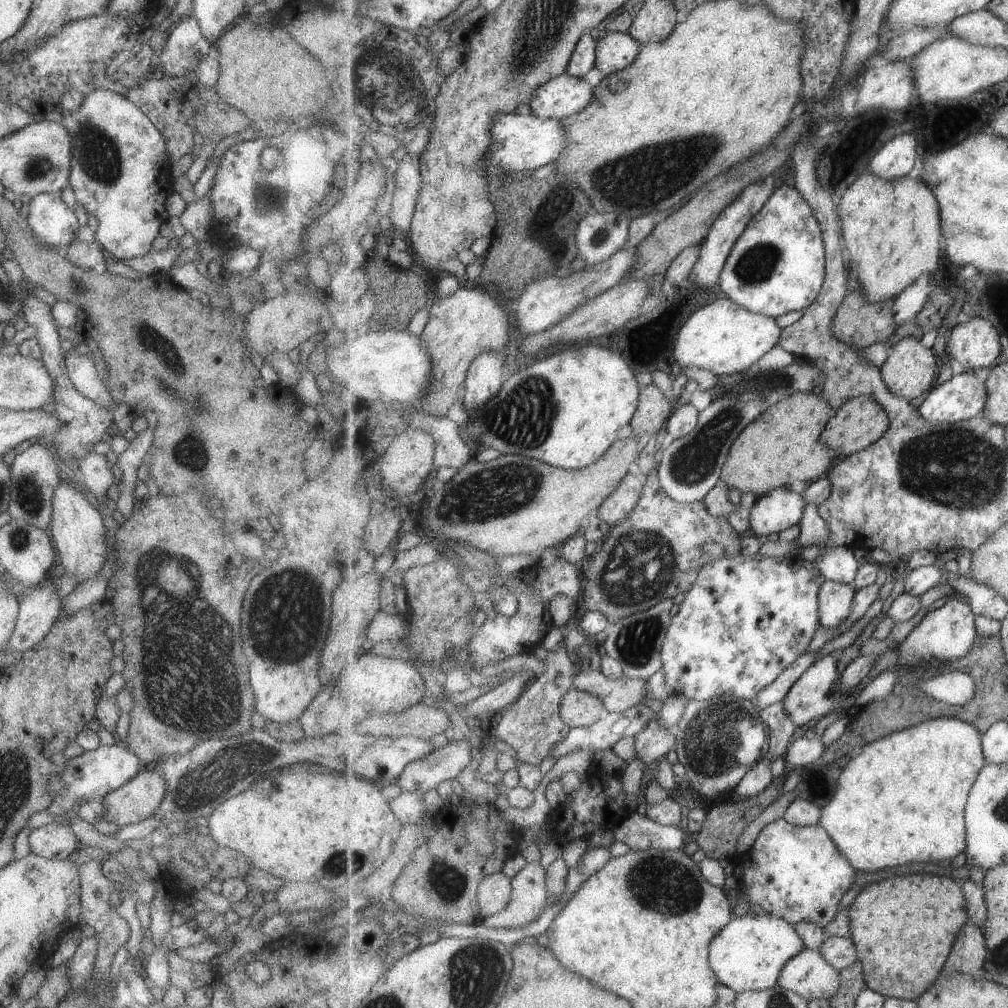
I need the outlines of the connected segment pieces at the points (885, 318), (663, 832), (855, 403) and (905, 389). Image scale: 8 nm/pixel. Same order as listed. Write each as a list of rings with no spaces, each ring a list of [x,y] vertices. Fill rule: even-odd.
[[[861,288],[849,293],[843,304],[838,308],[837,314],[830,324],[835,336],[847,345],[862,349],[875,342],[887,341],[891,334],[897,330],[897,321],[893,316],[893,305],[896,299],[889,300],[885,304],[870,304],[867,295]]]
[[[643,810],[626,814],[621,824],[613,830],[615,841],[629,845],[633,851],[683,849],[686,834],[684,826],[668,827],[659,824],[651,820]]]
[[[859,395],[845,402],[821,433],[820,443],[830,447],[835,454],[849,456],[871,446],[889,428],[890,418],[885,407],[867,395]]]
[[[903,337],[889,350],[888,357],[882,365],[882,375],[887,386],[894,395],[908,398],[919,398],[927,392],[939,374],[940,359],[935,356],[935,351],[925,347],[921,340],[914,337]]]

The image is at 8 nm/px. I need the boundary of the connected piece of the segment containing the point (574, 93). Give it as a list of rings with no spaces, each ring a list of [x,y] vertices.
[[[565,72],[537,89],[531,108],[536,117],[560,121],[583,110],[593,95],[594,89],[585,80]]]

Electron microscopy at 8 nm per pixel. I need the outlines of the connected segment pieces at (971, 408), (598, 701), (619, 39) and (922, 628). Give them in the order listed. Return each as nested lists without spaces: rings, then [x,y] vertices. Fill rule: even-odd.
[[[955,369],[951,379],[933,388],[926,399],[919,406],[919,410],[925,420],[935,424],[958,423],[968,421],[984,411],[987,404],[988,390],[986,383],[979,382],[979,378],[973,372]]]
[[[573,687],[561,701],[562,719],[571,728],[588,727],[609,711],[609,702]]]
[[[608,32],[598,41],[596,68],[603,77],[622,71],[637,60],[642,46],[631,33]]]
[[[949,589],[946,593],[948,601],[938,609],[928,610],[920,623],[899,644],[899,657],[897,662],[913,666],[921,662],[929,662],[931,658],[953,660],[963,658],[976,644],[977,624],[975,624],[976,611],[971,608],[968,601],[953,597],[957,593]]]

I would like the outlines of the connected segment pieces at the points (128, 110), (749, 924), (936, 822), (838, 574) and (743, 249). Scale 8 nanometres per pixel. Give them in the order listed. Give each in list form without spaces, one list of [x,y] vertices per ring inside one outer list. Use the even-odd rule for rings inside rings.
[[[95,89],[93,92],[85,95],[83,104],[81,104],[79,110],[70,113],[66,113],[65,111],[60,112],[63,115],[61,124],[70,132],[72,140],[72,157],[70,160],[70,173],[67,185],[69,185],[73,191],[76,202],[81,204],[88,215],[92,215],[96,219],[97,229],[94,233],[95,242],[103,248],[107,258],[118,262],[133,257],[143,256],[143,254],[149,252],[153,238],[155,238],[155,236],[158,235],[158,232],[161,231],[162,227],[169,222],[164,209],[164,202],[165,198],[167,198],[168,194],[173,190],[173,183],[169,179],[171,160],[167,154],[164,140],[161,138],[159,131],[153,126],[153,124],[151,124],[151,121],[145,116],[145,114],[143,114],[132,102],[129,102],[129,100],[120,94],[103,89]]]
[[[767,912],[735,916],[710,945],[710,962],[720,982],[738,993],[762,991],[780,984],[784,966],[805,948],[795,925]]]
[[[927,718],[922,723],[907,727],[902,731],[891,733],[869,743],[862,752],[850,759],[841,773],[838,789],[833,800],[822,808],[820,825],[824,826],[840,851],[850,860],[856,870],[867,870],[867,872],[877,872],[883,868],[893,868],[901,866],[907,862],[932,862],[941,864],[945,858],[951,860],[957,854],[961,854],[968,848],[968,834],[966,831],[966,809],[973,785],[980,776],[980,772],[988,765],[988,760],[984,753],[984,735],[973,724],[957,718],[937,718],[937,720]]]
[[[839,546],[823,549],[814,566],[822,580],[853,584],[861,564],[852,547]]]
[[[779,184],[734,244],[720,276],[718,293],[733,299],[733,302],[751,312],[773,318],[811,306],[826,279],[826,248],[815,214],[812,202],[804,197],[796,185]]]

